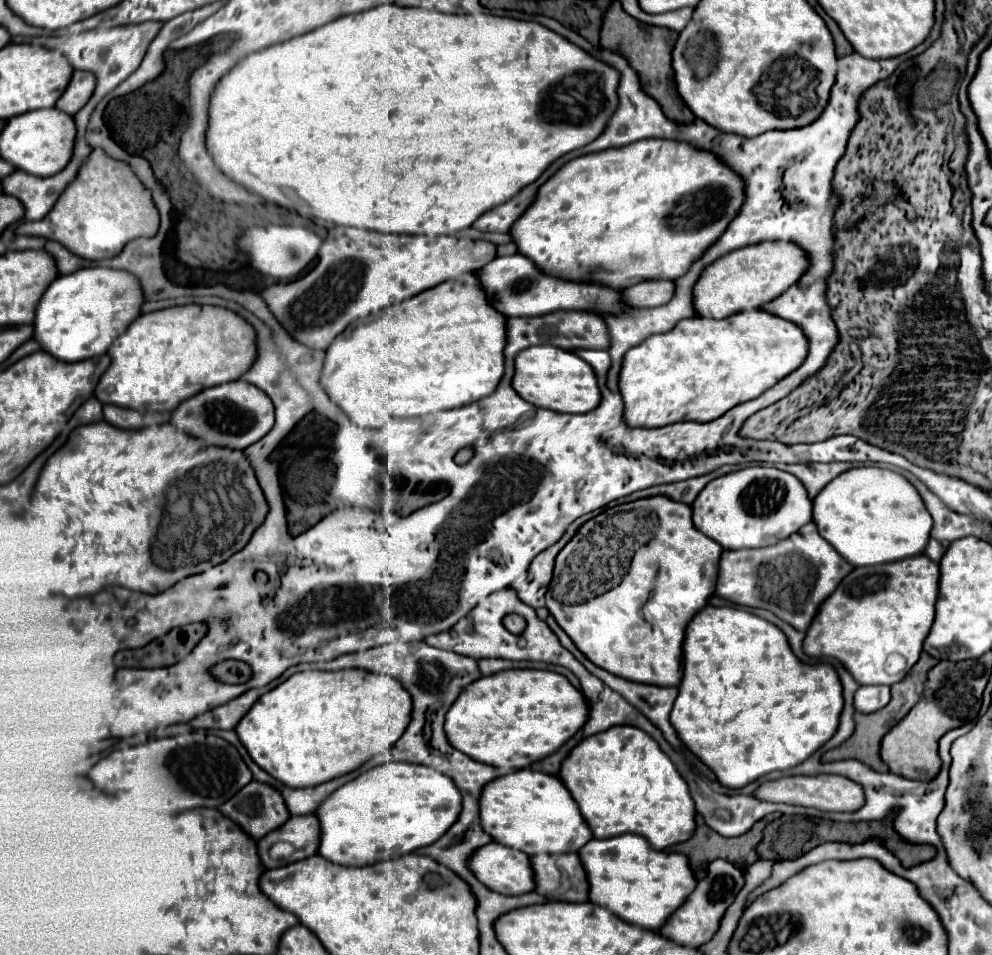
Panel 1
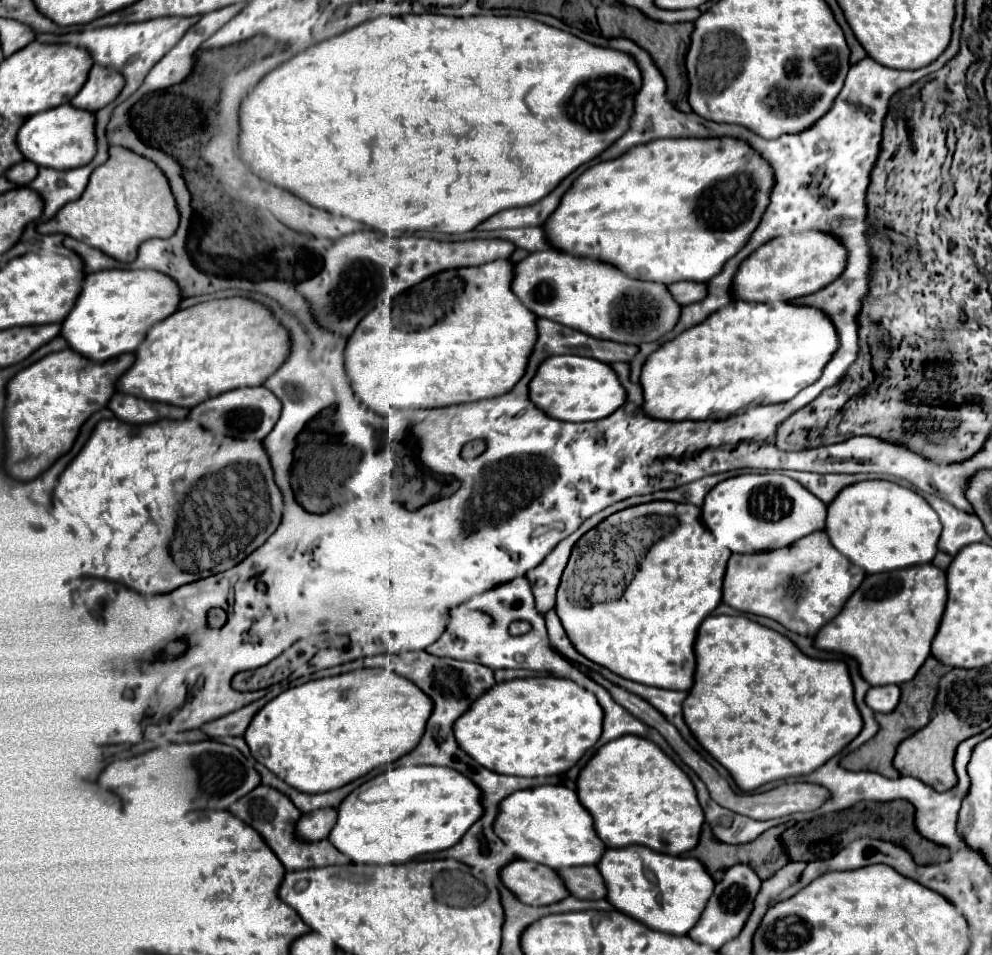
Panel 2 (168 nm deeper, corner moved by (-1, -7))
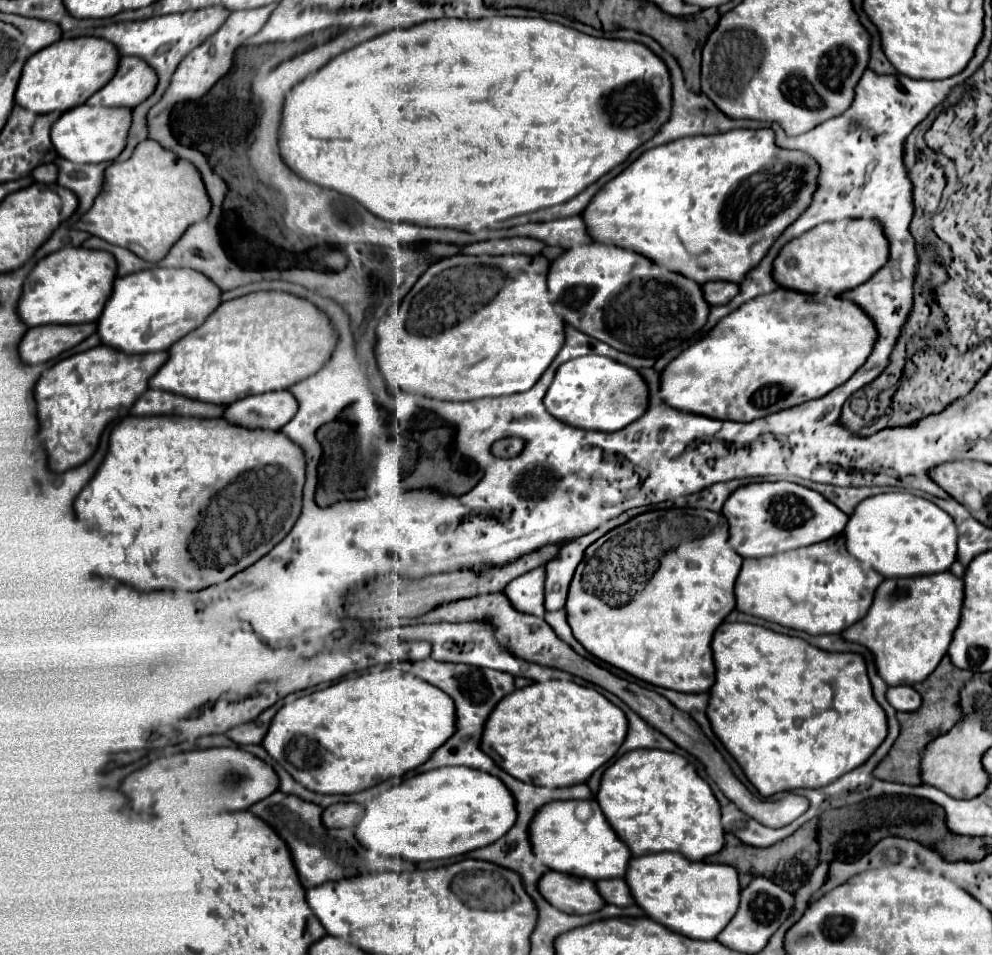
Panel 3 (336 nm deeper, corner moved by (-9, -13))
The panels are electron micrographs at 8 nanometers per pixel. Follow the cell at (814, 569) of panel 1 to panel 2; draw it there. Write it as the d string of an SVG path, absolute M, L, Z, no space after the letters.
M815 531L789 547L753 555L731 555L723 581L723 603L741 611L775 619L785 629L815 637L833 619L849 595L861 585L865 571L853 567L829 541L825 531Z

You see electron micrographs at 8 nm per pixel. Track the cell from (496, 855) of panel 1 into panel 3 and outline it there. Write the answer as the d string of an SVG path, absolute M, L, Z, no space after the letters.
M549 871L545 877L541 877L539 891L551 905L559 907L565 913L597 913L607 905L599 895L595 881L569 873Z

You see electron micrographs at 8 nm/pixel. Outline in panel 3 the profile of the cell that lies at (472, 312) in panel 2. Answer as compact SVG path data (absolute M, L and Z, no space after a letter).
M455 255L441 259L433 263L411 287L407 297L401 301L401 305L393 305L387 313L387 317L377 325L377 363L379 369L389 385L391 391L401 389L407 393L421 393L433 399L441 401L471 401L479 397L499 397L499 395L511 395L531 389L539 377L545 373L545 369L551 365L551 361L557 357L565 343L565 319L559 315L553 305L549 303L549 291L547 291L547 273L549 273L549 259L545 255Z

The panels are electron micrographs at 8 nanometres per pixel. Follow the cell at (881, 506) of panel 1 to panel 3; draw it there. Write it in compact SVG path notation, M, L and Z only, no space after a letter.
M883 493L861 501L845 527L847 549L883 577L917 577L949 571L957 559L957 527L935 503L911 493Z

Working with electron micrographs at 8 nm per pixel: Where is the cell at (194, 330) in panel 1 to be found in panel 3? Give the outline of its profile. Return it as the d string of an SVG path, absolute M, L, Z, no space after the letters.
M257 291L225 301L201 327L195 329L195 333L189 333L177 341L169 349L169 361L155 373L155 377L151 377L149 387L193 397L205 403L231 405L249 395L287 389L317 373L331 359L335 345L337 331L327 313L323 313L317 305L283 291Z

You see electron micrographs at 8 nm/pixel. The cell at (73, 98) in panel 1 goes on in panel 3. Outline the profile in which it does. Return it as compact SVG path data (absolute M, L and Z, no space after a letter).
M121 57L119 69L117 69L115 77L103 89L99 89L95 95L91 95L87 99L87 105L99 105L99 107L137 107L139 103L143 103L155 91L155 87L157 87L157 73L155 73L155 69L151 69L151 65L147 65L139 57Z

